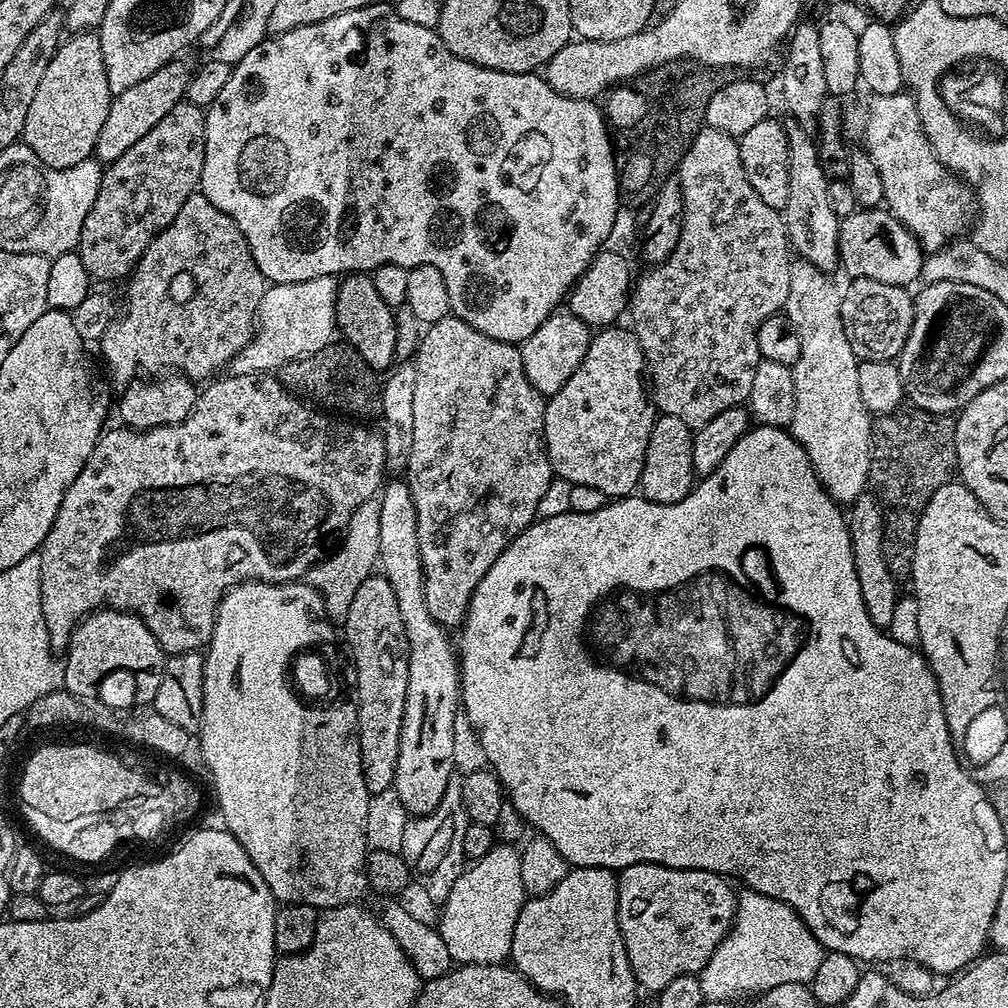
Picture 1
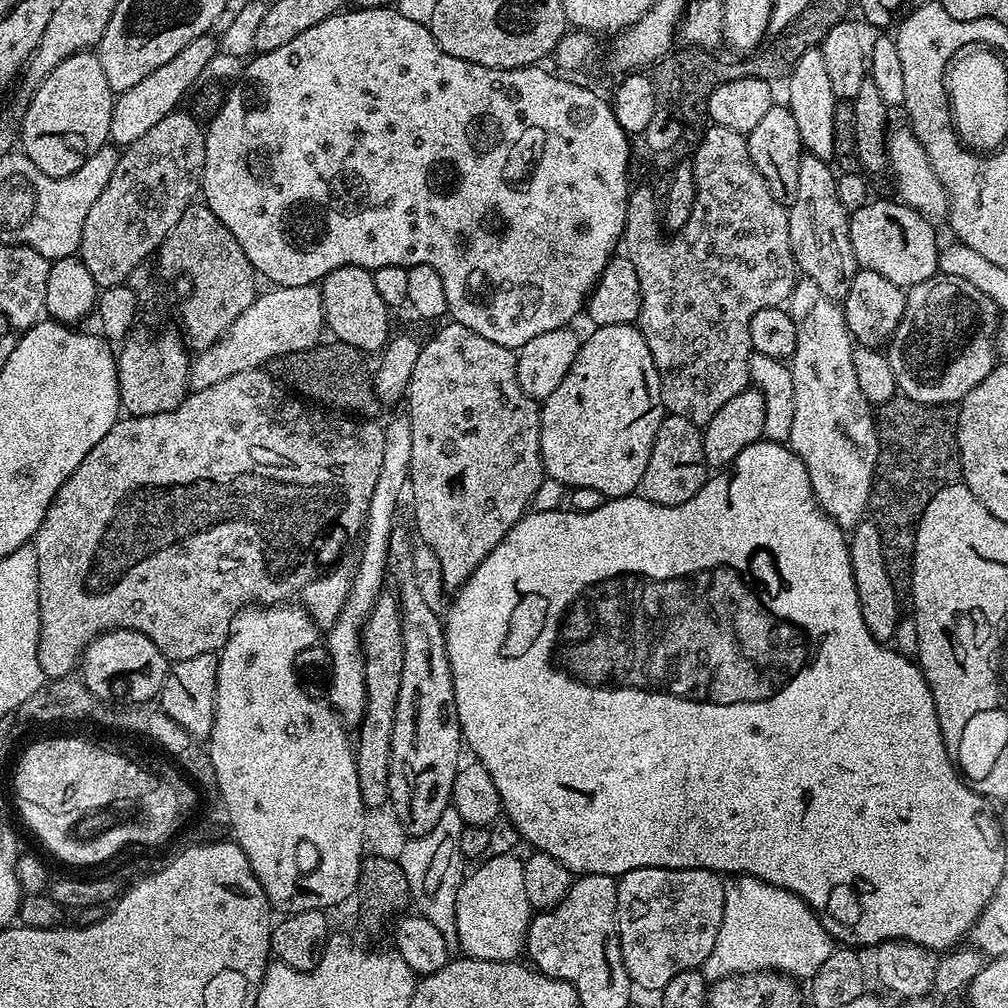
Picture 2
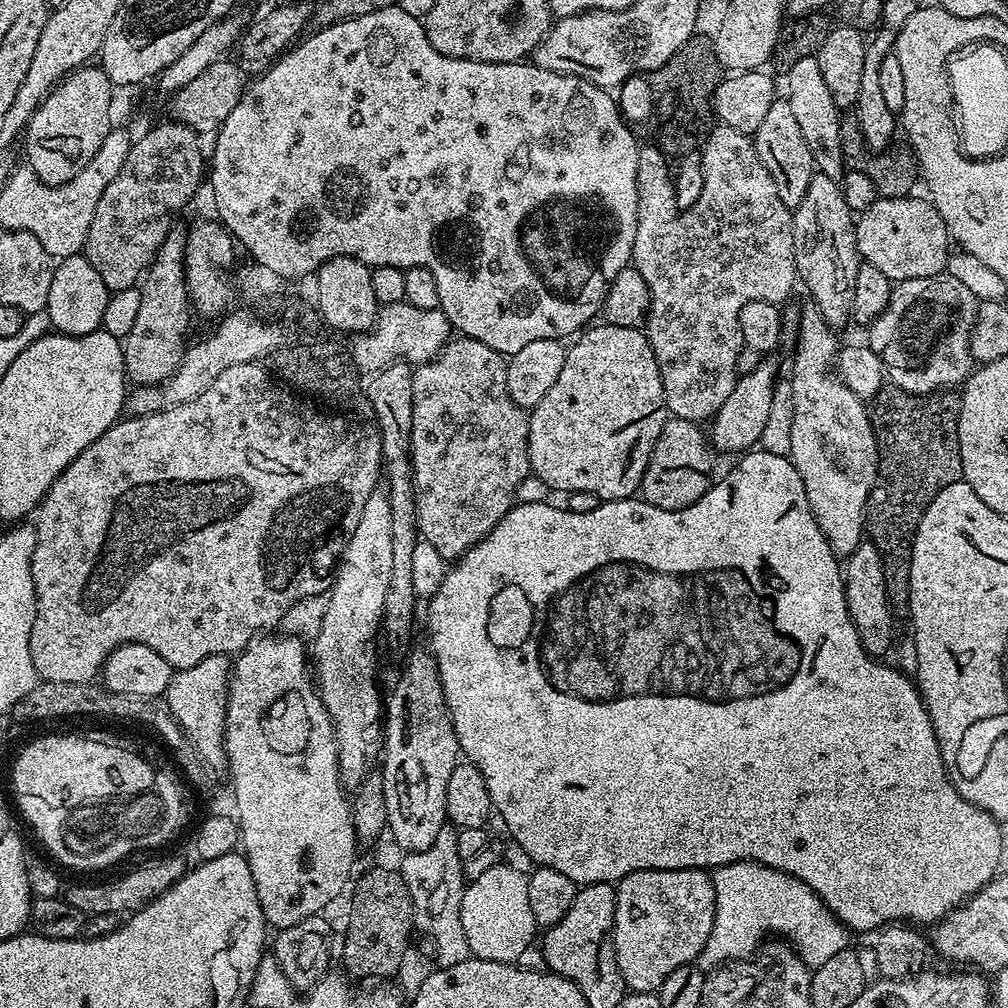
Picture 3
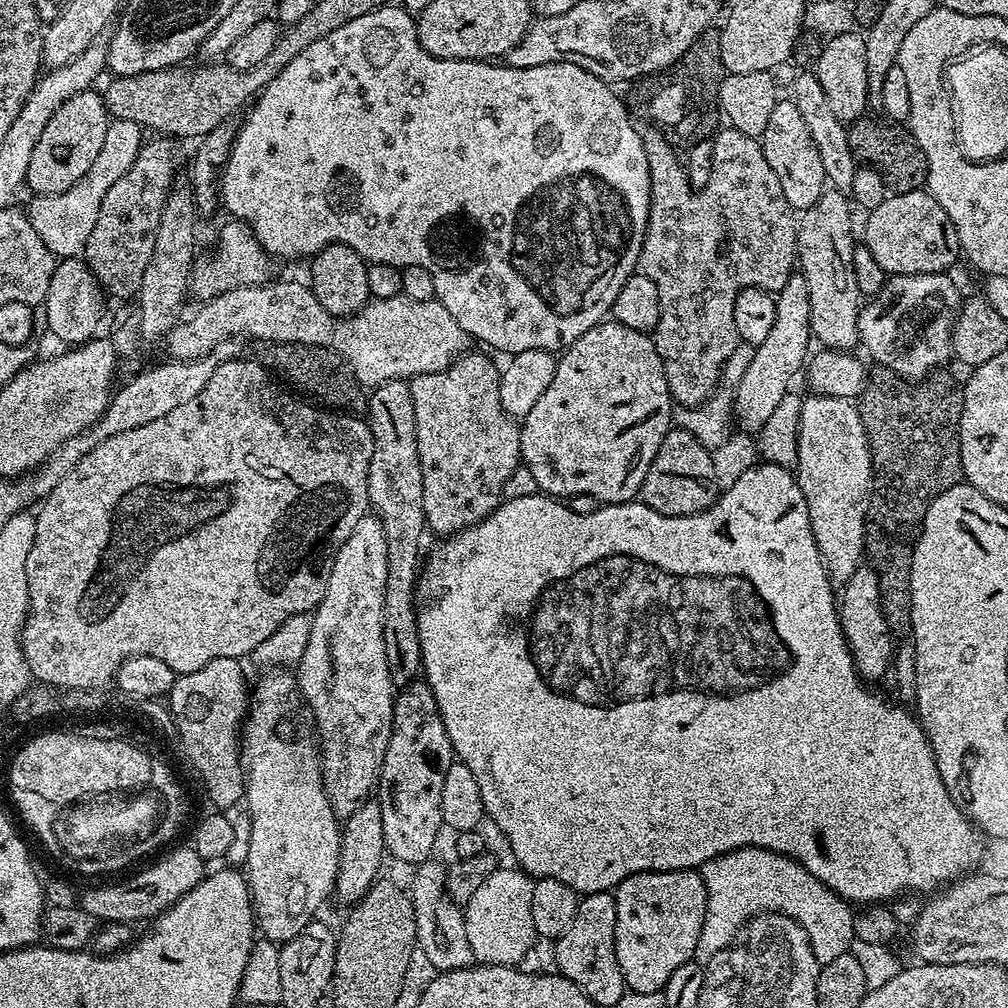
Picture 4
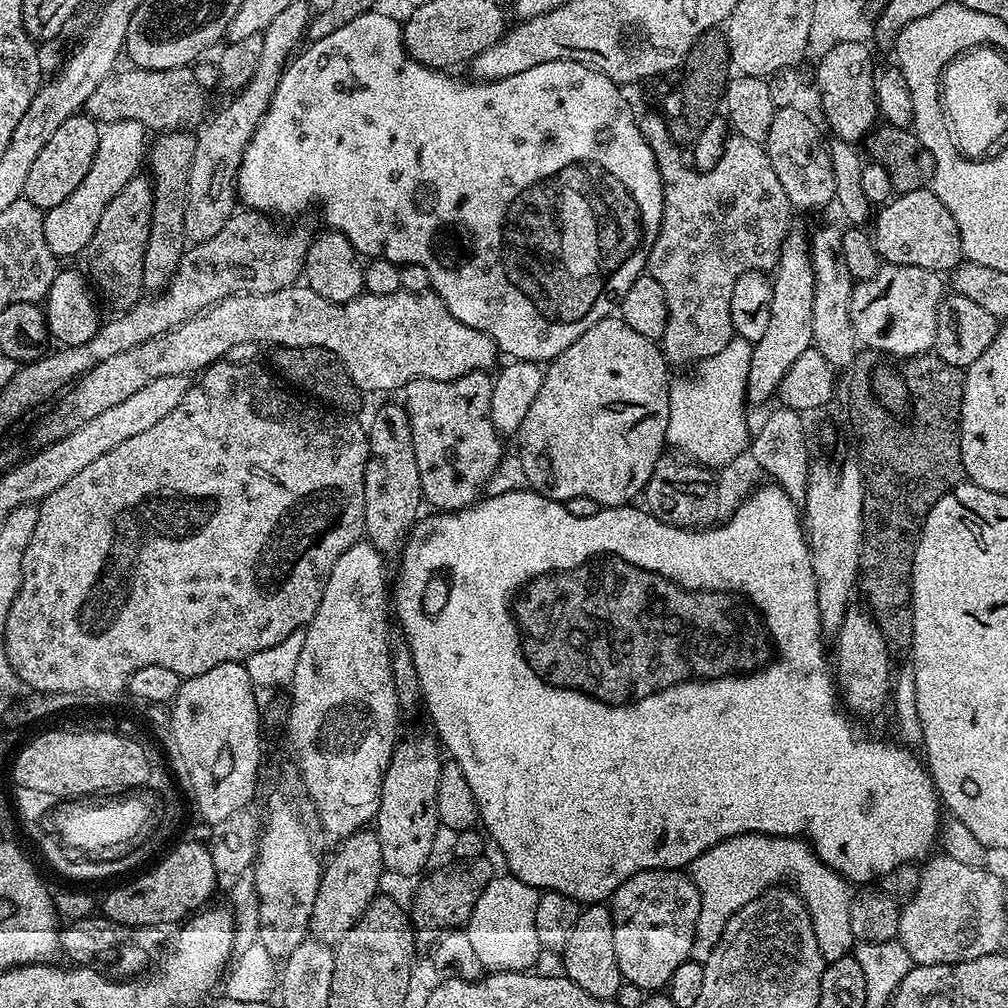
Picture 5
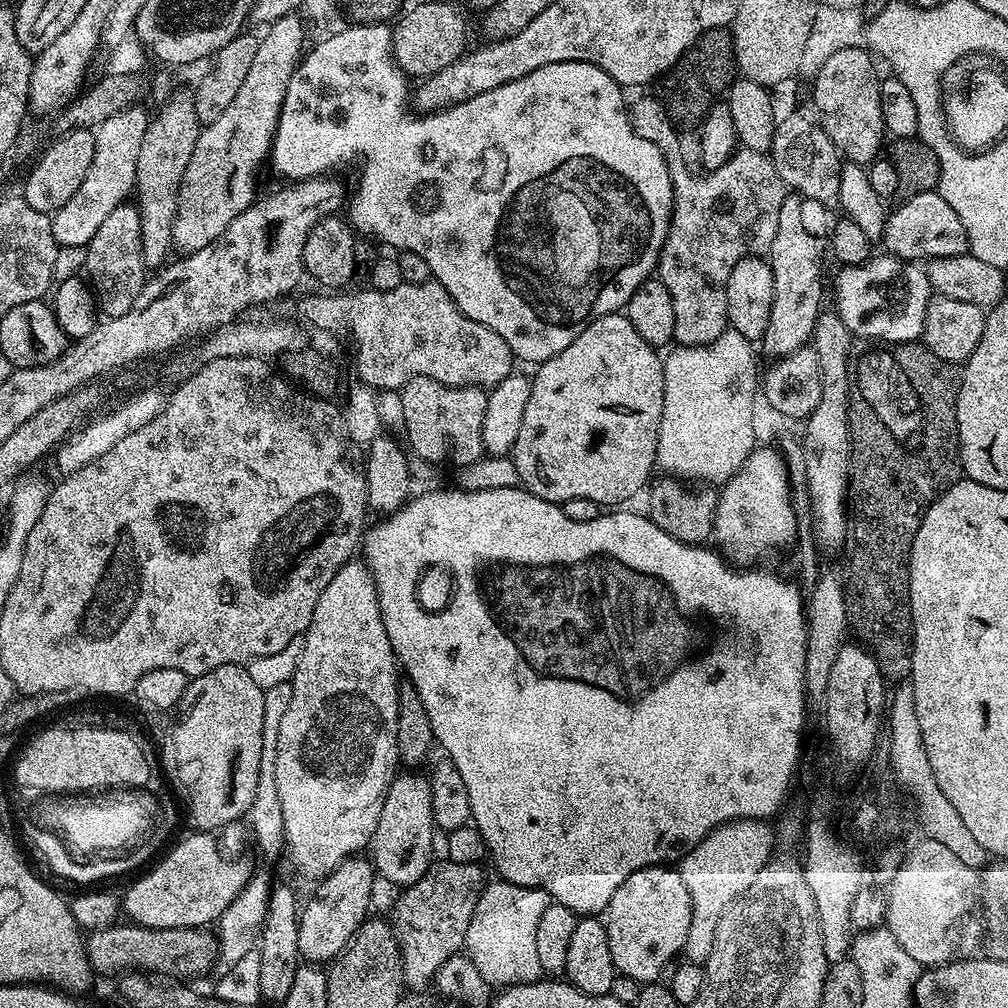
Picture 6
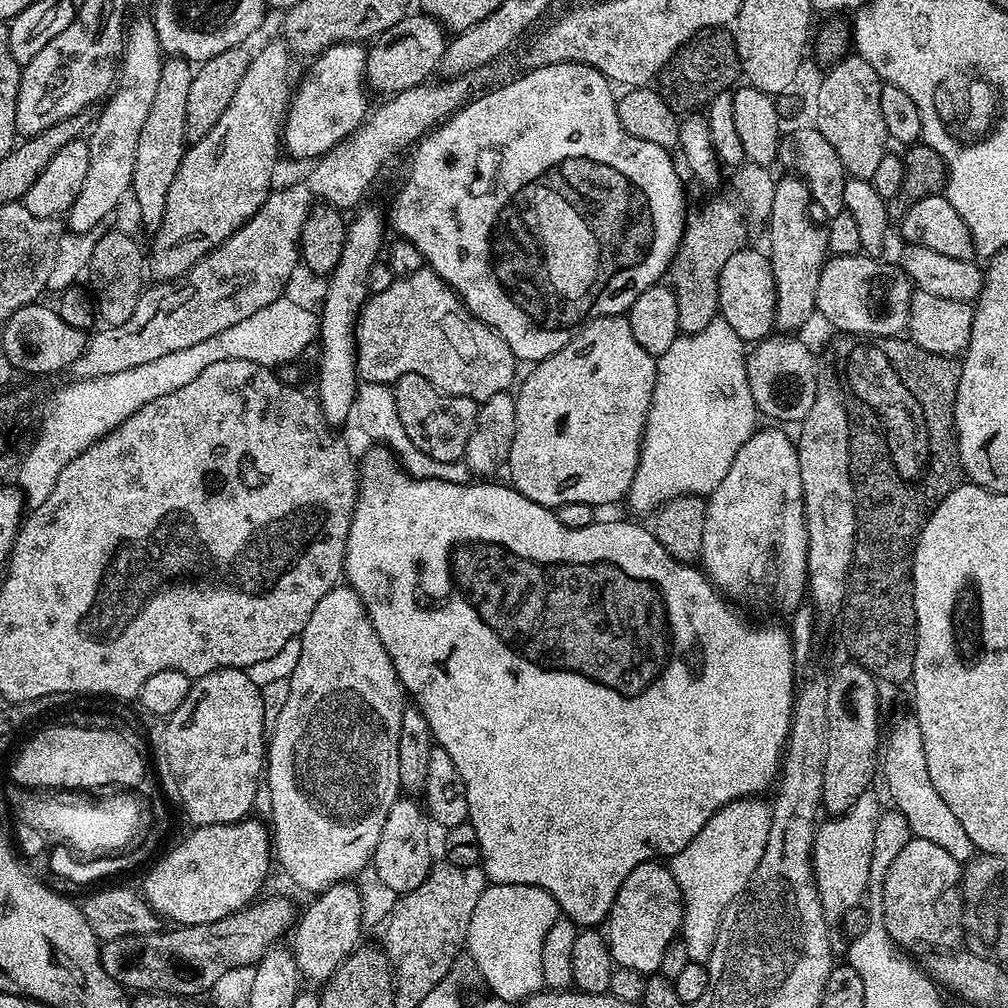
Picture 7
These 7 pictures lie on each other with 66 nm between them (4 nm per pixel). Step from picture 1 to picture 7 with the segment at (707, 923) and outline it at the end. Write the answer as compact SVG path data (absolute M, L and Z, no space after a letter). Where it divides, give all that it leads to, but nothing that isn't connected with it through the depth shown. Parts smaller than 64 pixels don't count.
M649 862L630 870L630 878L622 882L606 921L606 939L613 961L621 968L643 974L661 971L660 963L672 939L681 935L684 923L684 899L678 890L673 869L663 868L660 864L663 863Z

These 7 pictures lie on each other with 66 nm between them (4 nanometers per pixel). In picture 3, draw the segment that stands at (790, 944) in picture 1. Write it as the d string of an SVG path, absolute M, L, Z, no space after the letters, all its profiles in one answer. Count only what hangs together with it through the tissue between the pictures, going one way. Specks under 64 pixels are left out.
M739 860L715 869L711 873L711 878L716 895L714 926L710 930L710 938L706 938L706 946L702 946L700 957L695 960L696 965L705 974L712 972L721 964L751 957L761 947L762 941L765 939L763 936L767 932L781 932L782 935L789 936L789 938L784 938L790 941L791 947L813 970L822 966L822 962L834 958L834 954L849 947L849 929L844 927L842 921L832 913L817 892L810 890L810 886L806 886L806 882L794 878L789 872L760 864L757 860Z

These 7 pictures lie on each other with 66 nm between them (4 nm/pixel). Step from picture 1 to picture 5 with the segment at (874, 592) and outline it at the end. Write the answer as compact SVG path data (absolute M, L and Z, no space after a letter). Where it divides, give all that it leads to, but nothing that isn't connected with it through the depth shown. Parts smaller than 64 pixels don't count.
M849 607L839 632L835 633L836 660L834 656L834 679L838 685L838 695L843 707L849 713L876 712L890 696L890 676L888 680L888 643L880 633L872 613L863 607Z

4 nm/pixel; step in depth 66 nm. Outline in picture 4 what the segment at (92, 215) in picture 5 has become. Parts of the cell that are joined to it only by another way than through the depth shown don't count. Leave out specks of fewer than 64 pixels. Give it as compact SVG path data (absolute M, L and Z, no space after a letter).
M113 119L106 130L106 142L102 146L102 154L94 158L94 166L70 186L62 194L49 196L33 195L32 201L26 205L28 221L38 230L42 242L57 258L80 256L84 251L86 242L90 238L90 230L94 230L94 221L98 219L98 209L102 206L102 198L106 198L110 186L134 166L134 158L138 158L142 143L142 129L139 124Z

